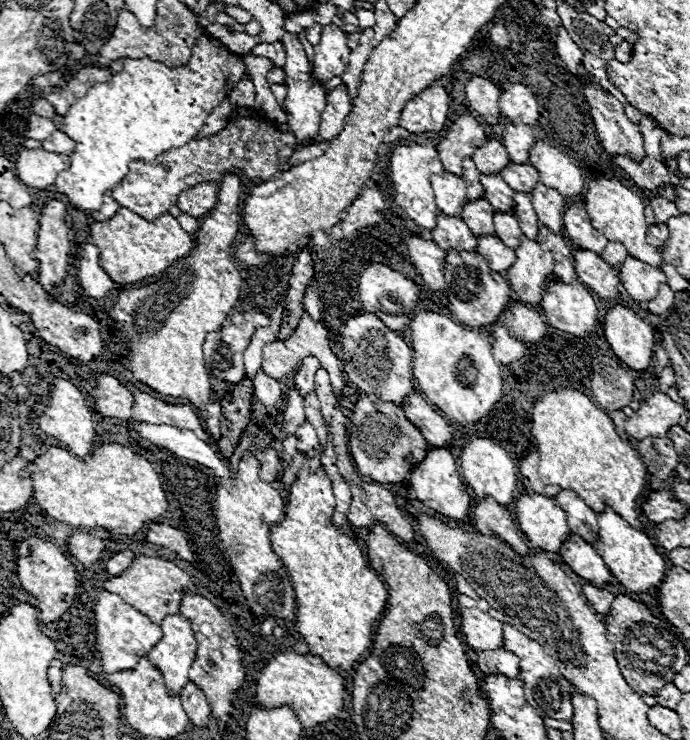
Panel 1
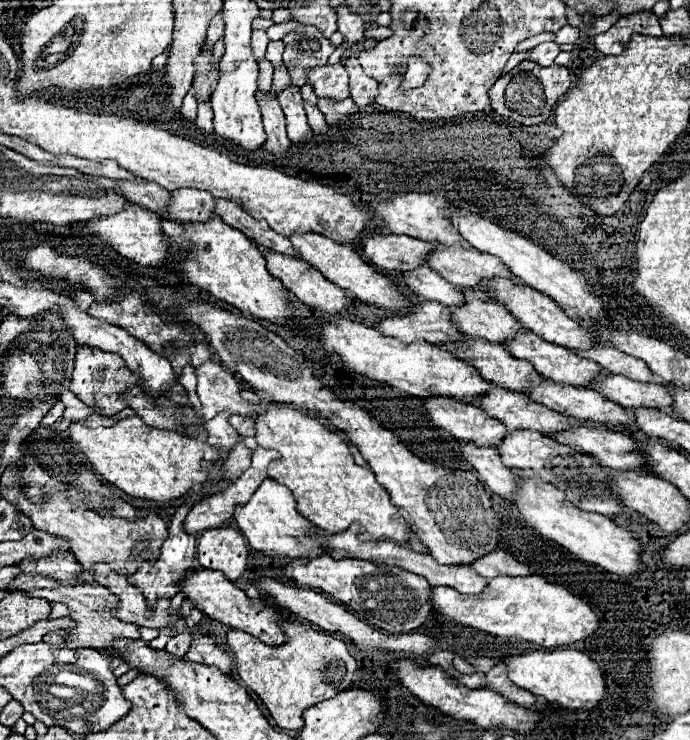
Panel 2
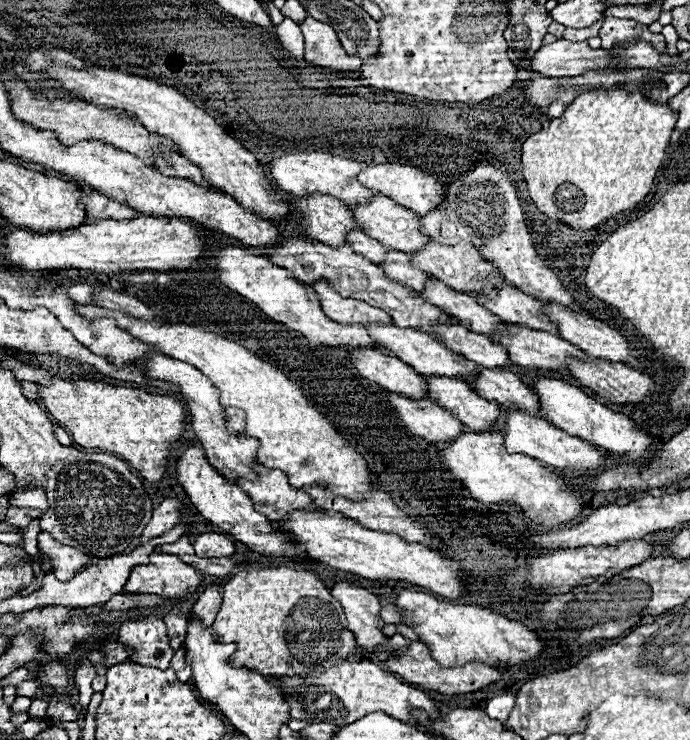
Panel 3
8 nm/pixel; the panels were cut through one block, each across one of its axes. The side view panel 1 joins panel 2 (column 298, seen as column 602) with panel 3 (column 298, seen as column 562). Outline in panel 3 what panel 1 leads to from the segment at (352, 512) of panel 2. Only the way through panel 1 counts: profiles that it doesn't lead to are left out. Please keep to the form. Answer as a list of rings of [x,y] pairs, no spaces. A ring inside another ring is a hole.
[[[76,304],[76,310],[84,312],[84,316],[90,320],[112,316],[118,320],[120,328],[144,344],[156,346],[166,356],[200,368],[200,372],[220,390],[222,406],[236,406],[246,412],[246,434],[260,440],[258,462],[270,470],[282,470],[288,476],[292,488],[324,486],[338,496],[358,502],[366,500],[368,494],[376,490],[370,482],[368,466],[362,454],[334,430],[334,426],[314,408],[314,404],[292,380],[288,380],[278,368],[256,358],[244,346],[238,346],[234,340],[222,338],[218,334],[204,332],[200,326],[142,322],[102,306]]]

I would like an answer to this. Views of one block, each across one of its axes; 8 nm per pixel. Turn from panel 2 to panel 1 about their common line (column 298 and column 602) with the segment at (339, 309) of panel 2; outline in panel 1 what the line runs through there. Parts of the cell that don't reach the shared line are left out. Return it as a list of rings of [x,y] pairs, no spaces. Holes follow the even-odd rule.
[[[578,248],[574,252],[574,268],[576,268],[578,278],[592,292],[596,292],[602,300],[616,300],[616,298],[620,298],[620,292],[618,292],[620,276],[598,254]]]

